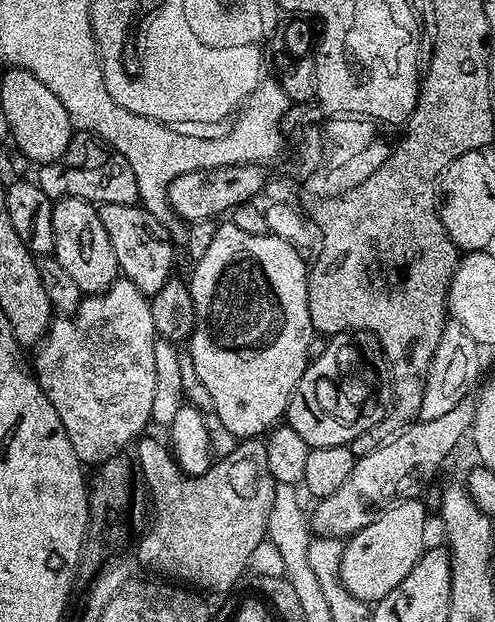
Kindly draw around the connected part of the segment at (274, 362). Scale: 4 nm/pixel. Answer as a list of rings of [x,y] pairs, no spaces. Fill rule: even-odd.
[[[226,221],[223,227],[221,225],[215,226],[212,245],[208,245],[204,257],[200,257],[193,264],[194,272],[191,273],[190,279],[188,278],[190,296],[194,299],[194,331],[188,340],[188,350],[196,367],[197,376],[200,377],[201,381],[204,381],[205,388],[209,390],[209,394],[213,398],[216,415],[221,424],[238,441],[265,436],[285,416],[292,393],[296,389],[300,377],[306,372],[312,358],[310,338],[315,338],[316,332],[308,313],[308,285],[306,284],[308,263],[307,260],[306,263],[302,260],[302,255],[303,252],[299,248],[280,237],[269,233],[264,235],[244,233],[244,229],[236,229],[233,221]]]

